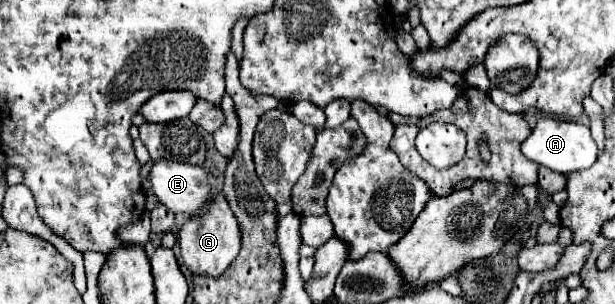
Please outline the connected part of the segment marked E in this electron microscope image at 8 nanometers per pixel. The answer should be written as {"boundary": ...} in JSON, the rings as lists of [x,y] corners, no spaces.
{"boundary":[[[172,159],[152,161],[150,183],[160,203],[174,213],[196,215],[210,201],[208,175],[202,167]]]}

